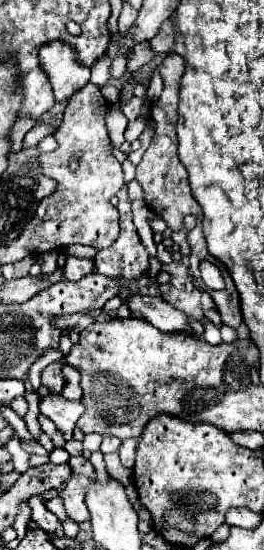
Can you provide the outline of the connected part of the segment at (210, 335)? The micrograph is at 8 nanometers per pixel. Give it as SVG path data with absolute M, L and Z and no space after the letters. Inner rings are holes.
M203 320L203 326L205 326L205 342L211 344L211 346L217 346L221 344L221 334L219 334L219 328L215 324L211 324L209 320Z

